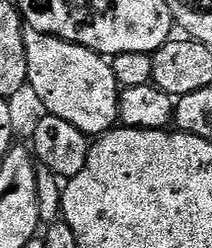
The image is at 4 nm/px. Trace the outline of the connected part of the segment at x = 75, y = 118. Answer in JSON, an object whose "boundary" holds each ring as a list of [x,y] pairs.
{"boundary":[[[33,35],[28,40],[28,84],[42,98],[48,115],[57,116],[70,126],[78,126],[90,138],[99,138],[117,127],[120,119],[120,93],[122,91],[111,63],[86,46],[71,44],[57,36]]]}

